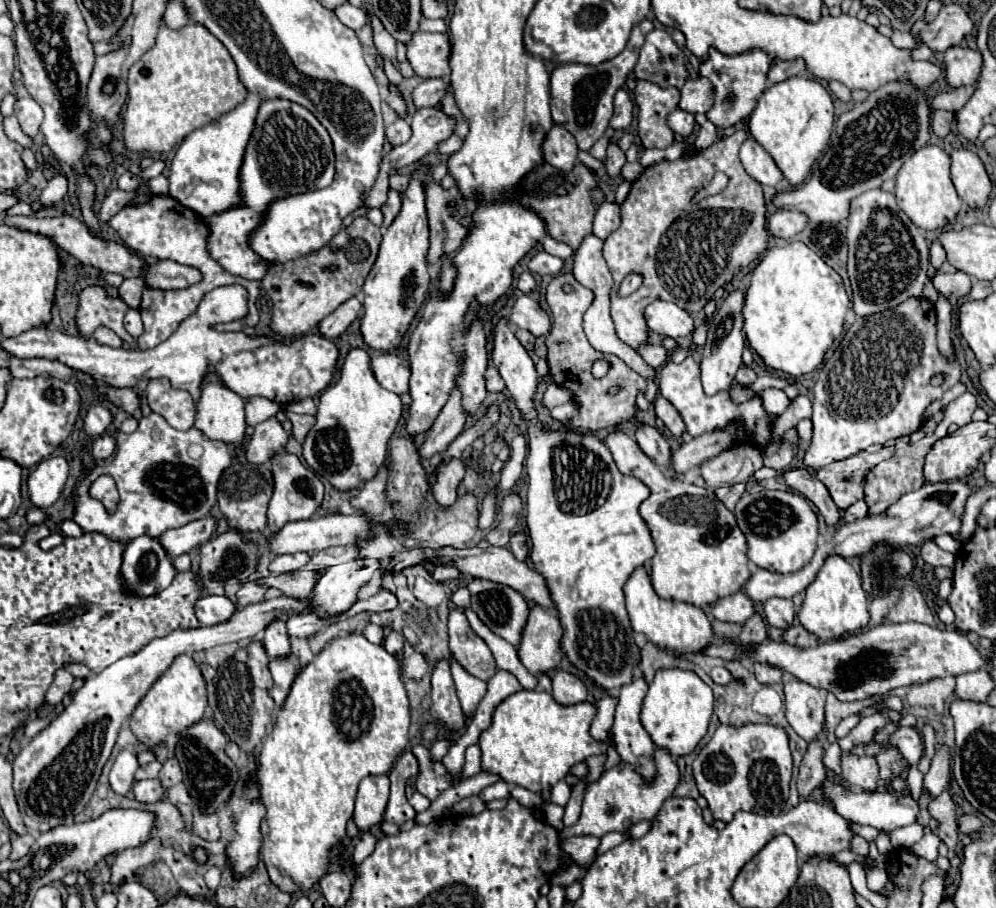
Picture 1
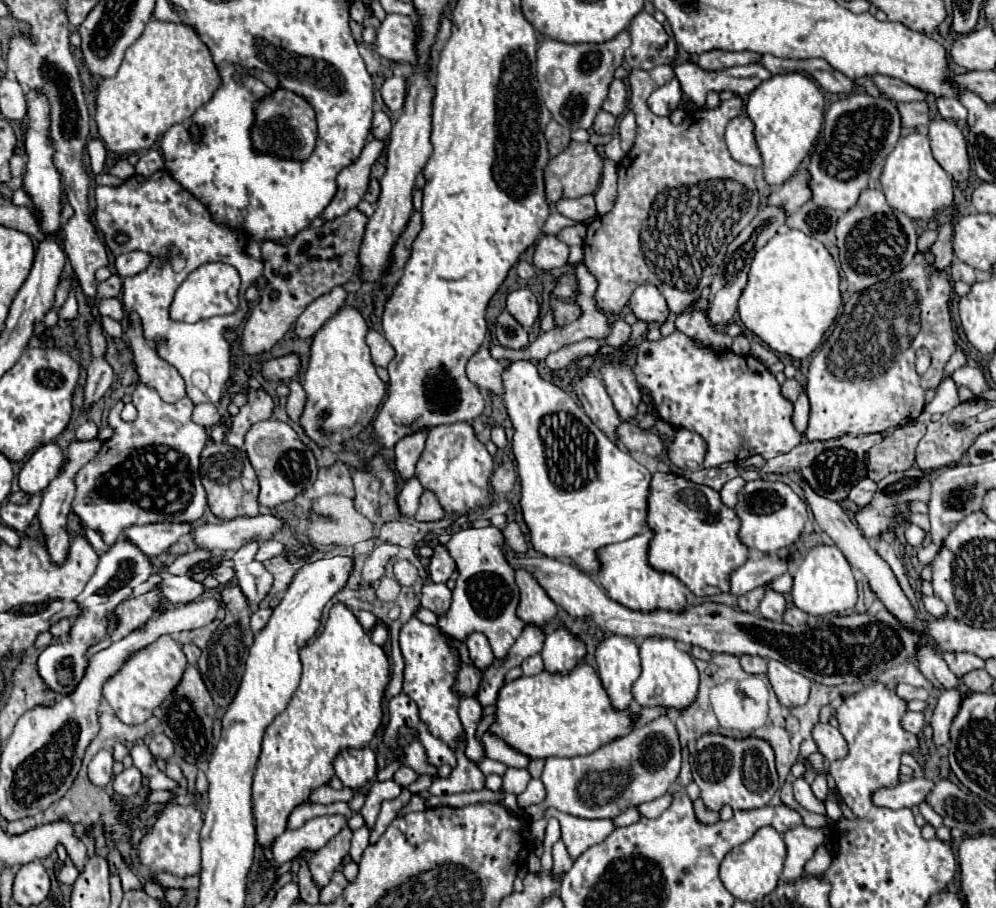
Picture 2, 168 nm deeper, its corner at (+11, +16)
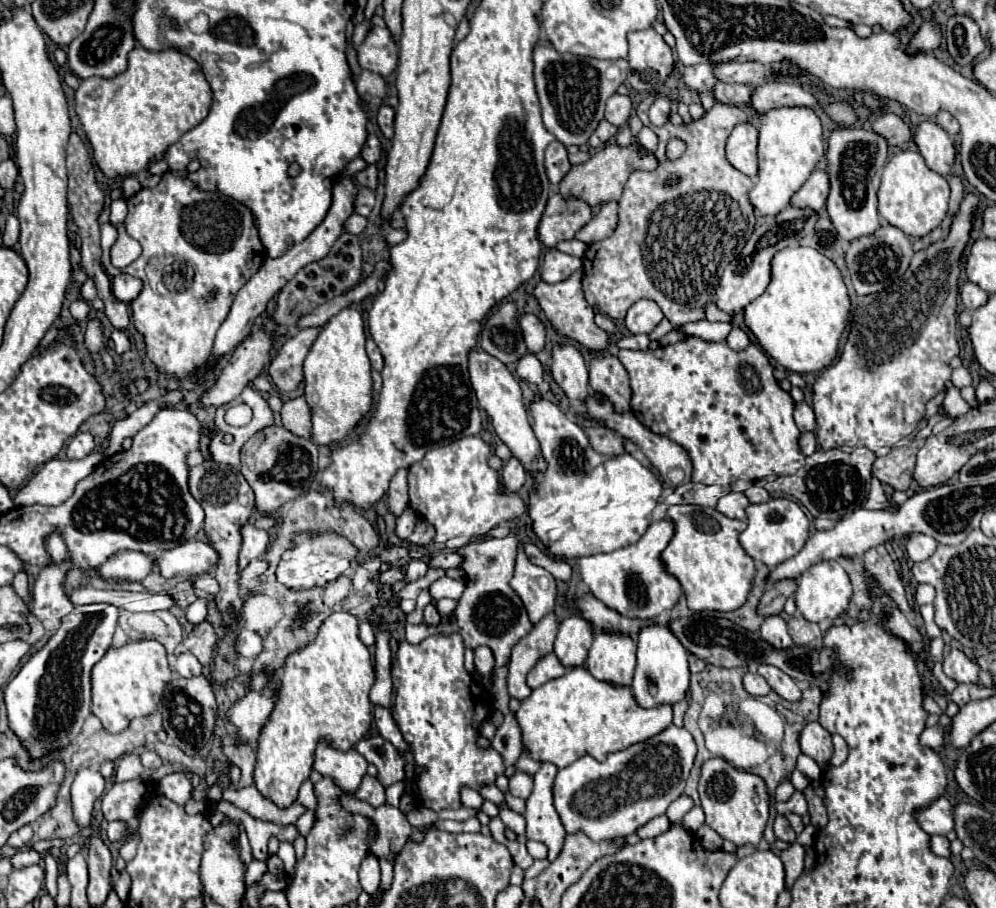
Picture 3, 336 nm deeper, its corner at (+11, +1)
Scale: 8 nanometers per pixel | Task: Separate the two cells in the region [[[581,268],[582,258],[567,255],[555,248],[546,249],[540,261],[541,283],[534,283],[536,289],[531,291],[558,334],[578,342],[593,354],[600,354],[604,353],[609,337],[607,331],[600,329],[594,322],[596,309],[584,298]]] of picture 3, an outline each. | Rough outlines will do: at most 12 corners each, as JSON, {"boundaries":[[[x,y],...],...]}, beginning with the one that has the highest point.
{"boundaries":[[[555,248],[540,261],[541,283],[562,282],[581,270],[582,258]],[[578,270],[531,291],[558,334],[593,354],[608,333],[594,322]]]}

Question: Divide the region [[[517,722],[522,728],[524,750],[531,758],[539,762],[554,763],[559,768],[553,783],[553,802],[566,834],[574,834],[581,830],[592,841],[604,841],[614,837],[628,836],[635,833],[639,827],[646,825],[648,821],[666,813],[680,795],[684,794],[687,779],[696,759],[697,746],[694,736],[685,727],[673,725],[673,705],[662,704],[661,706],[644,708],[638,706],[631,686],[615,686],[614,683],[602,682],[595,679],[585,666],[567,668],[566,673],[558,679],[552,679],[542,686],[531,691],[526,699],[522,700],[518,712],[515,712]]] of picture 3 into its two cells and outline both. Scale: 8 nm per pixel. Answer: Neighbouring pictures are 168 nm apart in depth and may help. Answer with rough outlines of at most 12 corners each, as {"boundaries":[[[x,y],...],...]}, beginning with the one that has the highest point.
{"boundaries":[[[583,665],[533,689],[524,750],[564,768],[662,733],[673,705]],[[672,724],[559,768],[566,834],[631,835],[684,794],[694,736]]]}

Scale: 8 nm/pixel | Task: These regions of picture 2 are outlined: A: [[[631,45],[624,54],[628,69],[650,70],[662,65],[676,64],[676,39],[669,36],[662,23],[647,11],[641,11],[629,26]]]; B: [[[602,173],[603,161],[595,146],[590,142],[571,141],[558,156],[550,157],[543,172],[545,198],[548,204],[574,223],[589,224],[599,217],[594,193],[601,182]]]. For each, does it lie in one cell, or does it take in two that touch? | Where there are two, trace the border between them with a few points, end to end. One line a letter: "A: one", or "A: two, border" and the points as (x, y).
A: one
B: two, border (593, 195), (588, 193), (579, 197), (562, 198), (553, 207)

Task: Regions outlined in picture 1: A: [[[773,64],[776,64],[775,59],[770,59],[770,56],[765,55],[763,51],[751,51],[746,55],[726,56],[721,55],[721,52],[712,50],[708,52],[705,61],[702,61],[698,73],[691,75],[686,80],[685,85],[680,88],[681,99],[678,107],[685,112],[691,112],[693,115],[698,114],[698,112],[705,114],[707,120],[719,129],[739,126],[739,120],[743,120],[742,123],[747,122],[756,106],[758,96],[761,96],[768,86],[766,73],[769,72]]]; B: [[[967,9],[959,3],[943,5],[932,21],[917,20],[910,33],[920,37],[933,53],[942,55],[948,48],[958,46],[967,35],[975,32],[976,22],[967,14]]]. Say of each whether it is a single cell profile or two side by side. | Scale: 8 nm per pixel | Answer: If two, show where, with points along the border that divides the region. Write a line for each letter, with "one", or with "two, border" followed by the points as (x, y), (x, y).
A: two, border (696, 74), (703, 75), (712, 83), (713, 102), (705, 114)
B: one

